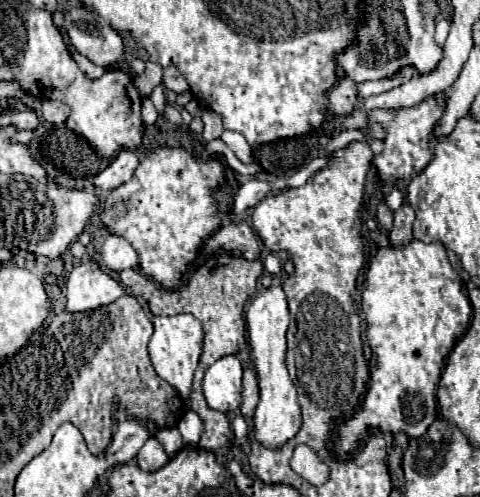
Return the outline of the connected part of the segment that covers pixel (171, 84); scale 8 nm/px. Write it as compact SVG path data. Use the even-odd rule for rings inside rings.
M175 66L165 68L163 84L165 84L167 90L173 90L175 94L185 94L185 92L189 92L189 84L187 84L187 80L179 74L179 70L177 70Z

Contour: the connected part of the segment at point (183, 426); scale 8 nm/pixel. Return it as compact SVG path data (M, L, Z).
M185 414L185 416L179 420L177 430L181 432L181 436L183 436L183 442L185 442L185 444L195 446L195 444L199 442L199 438L201 438L203 422L201 422L201 418L199 418L197 414Z

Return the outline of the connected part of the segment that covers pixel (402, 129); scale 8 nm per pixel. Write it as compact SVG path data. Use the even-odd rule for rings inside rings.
M437 94L431 96L427 100L423 100L419 106L415 108L405 108L405 110L373 110L369 120L363 112L355 110L353 114L349 114L343 120L343 128L365 128L369 122L379 122L385 126L387 130L387 138L383 142L385 150L383 154L373 158L375 168L379 170L379 178L381 182L391 182L391 180L399 180L399 178L409 178L419 174L429 162L431 162L431 148L429 148L429 134L433 134L433 128L441 116L445 108L445 94Z

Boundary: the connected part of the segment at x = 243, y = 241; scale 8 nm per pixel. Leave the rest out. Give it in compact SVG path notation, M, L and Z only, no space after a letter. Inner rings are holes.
M231 222L227 226L221 226L219 232L211 236L211 242L215 242L215 246L219 248L241 252L241 256L247 260L259 258L259 246L257 246L255 232L245 222Z

